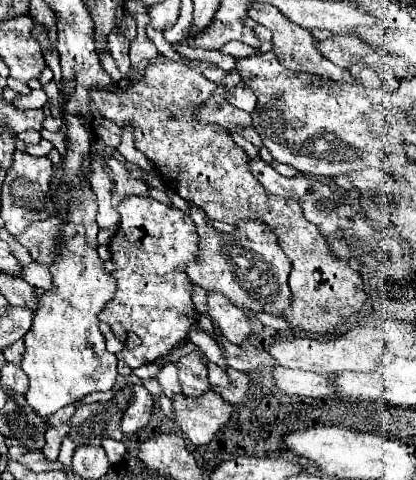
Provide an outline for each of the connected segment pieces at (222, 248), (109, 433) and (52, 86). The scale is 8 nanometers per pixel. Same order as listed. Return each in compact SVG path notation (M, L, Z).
M193 206L189 216L197 226L201 246L201 258L197 262L191 262L185 270L191 282L207 292L221 292L237 308L245 310L251 316L267 312L271 316L281 318L285 308L291 304L291 288L289 288L291 260L277 246L277 240L263 226L263 222L259 220L241 222L235 234L225 234L205 224L207 216L201 208Z
M125 384L109 402L79 406L71 418L69 430L75 444L99 444L105 438L123 440L125 434L119 424L129 402L133 402L133 384Z
M51 80L49 84L45 84L45 86L43 86L43 90L45 90L45 92L47 92L47 96L49 96L51 115L53 117L61 116L61 90L57 88L57 82L55 82L55 80Z

